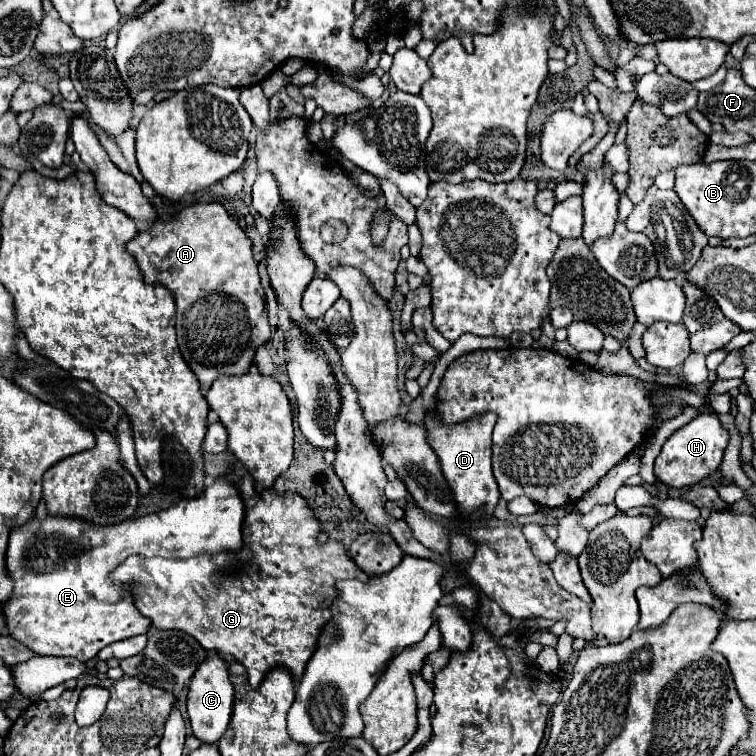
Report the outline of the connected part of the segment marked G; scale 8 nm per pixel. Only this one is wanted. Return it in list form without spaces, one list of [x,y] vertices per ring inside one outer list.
[[[244,475],[242,481],[236,481],[236,487],[240,489],[242,493],[242,499],[244,499],[244,507],[246,507],[246,519],[244,519],[244,549],[240,553],[242,561],[244,561],[244,569],[236,575],[228,575],[224,571],[216,571],[216,569],[224,569],[226,567],[226,557],[224,555],[216,555],[216,557],[194,557],[194,559],[146,559],[146,557],[128,557],[122,565],[116,567],[116,571],[112,573],[112,579],[114,581],[132,581],[134,583],[134,599],[136,599],[136,605],[138,605],[138,611],[142,615],[146,615],[148,619],[152,619],[152,625],[156,629],[180,629],[184,633],[190,633],[206,651],[216,651],[220,655],[224,655],[226,659],[228,657],[234,657],[238,663],[242,663],[248,671],[248,683],[252,689],[258,689],[260,683],[264,681],[264,675],[268,675],[274,667],[284,667],[290,671],[292,679],[294,681],[300,681],[304,669],[306,669],[306,663],[308,659],[312,657],[312,653],[316,651],[316,641],[320,637],[320,629],[332,619],[332,611],[330,611],[330,605],[332,601],[336,599],[336,581],[338,579],[370,579],[368,573],[364,573],[350,557],[348,549],[342,545],[342,541],[334,541],[334,539],[328,539],[326,543],[318,543],[318,535],[322,533],[322,527],[320,527],[320,519],[316,517],[316,513],[312,511],[312,507],[308,505],[306,497],[298,495],[298,493],[282,493],[278,495],[274,489],[264,489],[262,493],[254,489],[254,479],[252,475]]]

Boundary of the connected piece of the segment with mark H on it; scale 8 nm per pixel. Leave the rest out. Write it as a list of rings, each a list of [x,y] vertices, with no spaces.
[[[702,413],[666,439],[660,455],[656,457],[654,473],[668,487],[680,489],[680,487],[694,485],[694,483],[698,483],[718,471],[722,457],[724,457],[724,451],[728,447],[728,441],[730,441],[730,433],[722,427],[718,415],[716,413]]]

